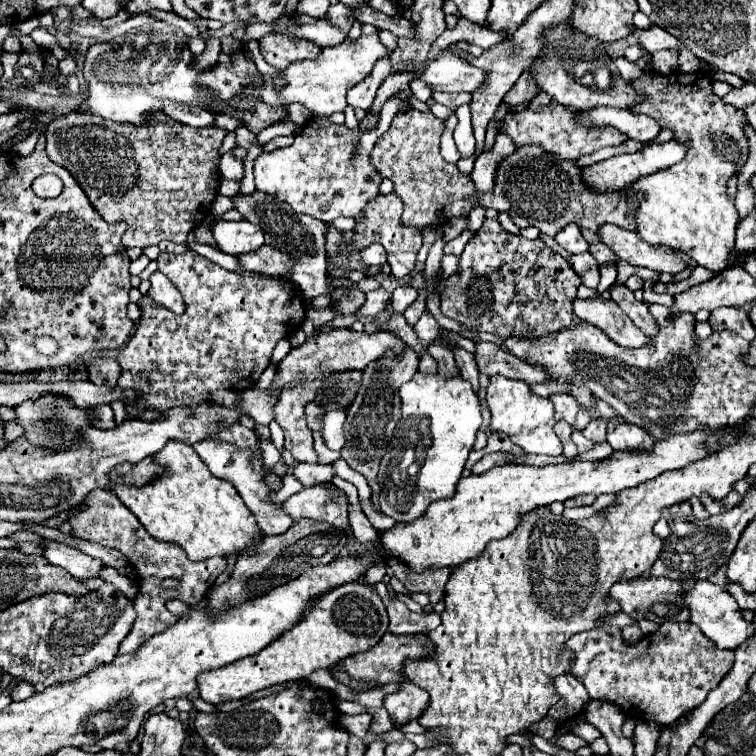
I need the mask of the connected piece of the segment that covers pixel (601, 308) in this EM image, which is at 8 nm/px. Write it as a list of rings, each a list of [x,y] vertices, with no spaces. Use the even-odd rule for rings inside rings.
[[[594,298],[594,300],[574,300],[574,314],[578,320],[584,320],[588,324],[598,326],[604,330],[616,344],[624,348],[640,348],[648,344],[648,336],[636,328],[636,324],[624,316],[622,308],[614,300],[606,298]]]

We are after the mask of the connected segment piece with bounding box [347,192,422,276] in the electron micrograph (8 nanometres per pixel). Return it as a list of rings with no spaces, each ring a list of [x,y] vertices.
[[[392,192],[388,196],[378,196],[374,200],[370,200],[364,208],[364,212],[360,212],[360,216],[356,216],[356,236],[351,241],[347,241],[349,245],[355,245],[359,250],[363,250],[373,243],[382,244],[386,248],[388,254],[388,264],[392,268],[392,276],[406,276],[414,270],[416,264],[416,254],[422,246],[422,236],[420,230],[404,226],[402,220],[402,200]]]

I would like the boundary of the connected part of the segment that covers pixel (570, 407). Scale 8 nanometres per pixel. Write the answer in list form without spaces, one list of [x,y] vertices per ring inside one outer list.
[[[554,394],[554,396],[550,396],[550,400],[554,402],[556,412],[562,414],[562,418],[564,418],[570,426],[574,426],[576,414],[578,414],[578,410],[580,410],[580,406],[576,404],[576,398],[574,398],[574,396],[568,396],[568,394]]]

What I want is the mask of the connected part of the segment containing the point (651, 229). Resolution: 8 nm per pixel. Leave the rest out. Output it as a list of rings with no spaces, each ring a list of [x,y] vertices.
[[[644,70],[642,76],[636,78],[636,82],[630,82],[636,94],[644,96],[644,100],[640,104],[634,104],[630,110],[652,116],[660,124],[660,128],[670,128],[674,132],[674,140],[684,138],[684,142],[688,144],[688,152],[686,158],[680,160],[680,164],[668,166],[664,170],[658,170],[650,176],[632,182],[632,186],[624,190],[624,198],[628,202],[638,200],[634,216],[636,216],[636,234],[642,240],[656,246],[662,244],[662,246],[672,246],[674,250],[682,250],[696,264],[718,272],[726,268],[728,256],[734,250],[734,230],[738,224],[738,212],[726,196],[726,182],[748,160],[748,136],[744,132],[744,122],[746,122],[744,110],[724,104],[722,98],[714,94],[712,80],[706,74],[704,76],[702,74],[704,72],[694,72],[694,74],[672,72],[664,76],[654,70]]]

